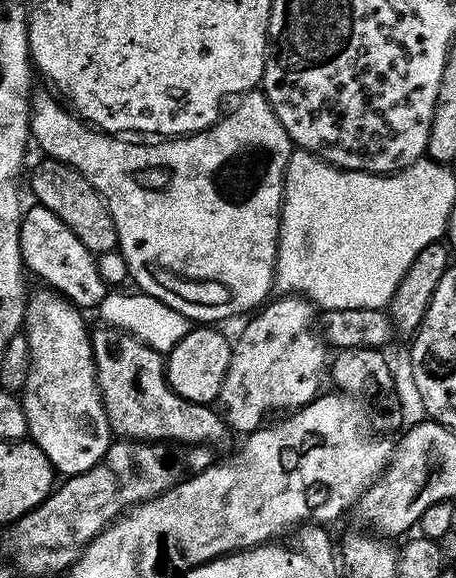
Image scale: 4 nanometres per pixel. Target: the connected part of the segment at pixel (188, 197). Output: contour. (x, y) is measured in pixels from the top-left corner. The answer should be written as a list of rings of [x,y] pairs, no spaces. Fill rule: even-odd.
[[[254,89],[246,91],[240,96],[237,108],[217,120],[207,131],[199,131],[188,141],[161,141],[159,145],[143,145],[121,141],[118,136],[107,134],[99,129],[88,129],[78,116],[75,116],[67,107],[61,107],[56,99],[49,93],[33,92],[30,95],[30,134],[35,143],[51,157],[58,159],[58,164],[66,168],[78,171],[80,175],[86,175],[93,182],[93,186],[102,192],[113,210],[113,220],[117,226],[117,238],[119,250],[126,259],[128,266],[128,278],[142,294],[153,296],[165,303],[172,304],[175,295],[187,302],[193,303],[185,309],[186,316],[199,321],[221,321],[247,311],[252,312],[260,308],[270,298],[269,290],[275,287],[277,274],[277,244],[281,241],[281,208],[285,202],[285,172],[289,160],[295,151],[295,144],[289,138],[287,129],[279,121],[279,117],[273,112],[273,104],[265,96],[264,90]]]

